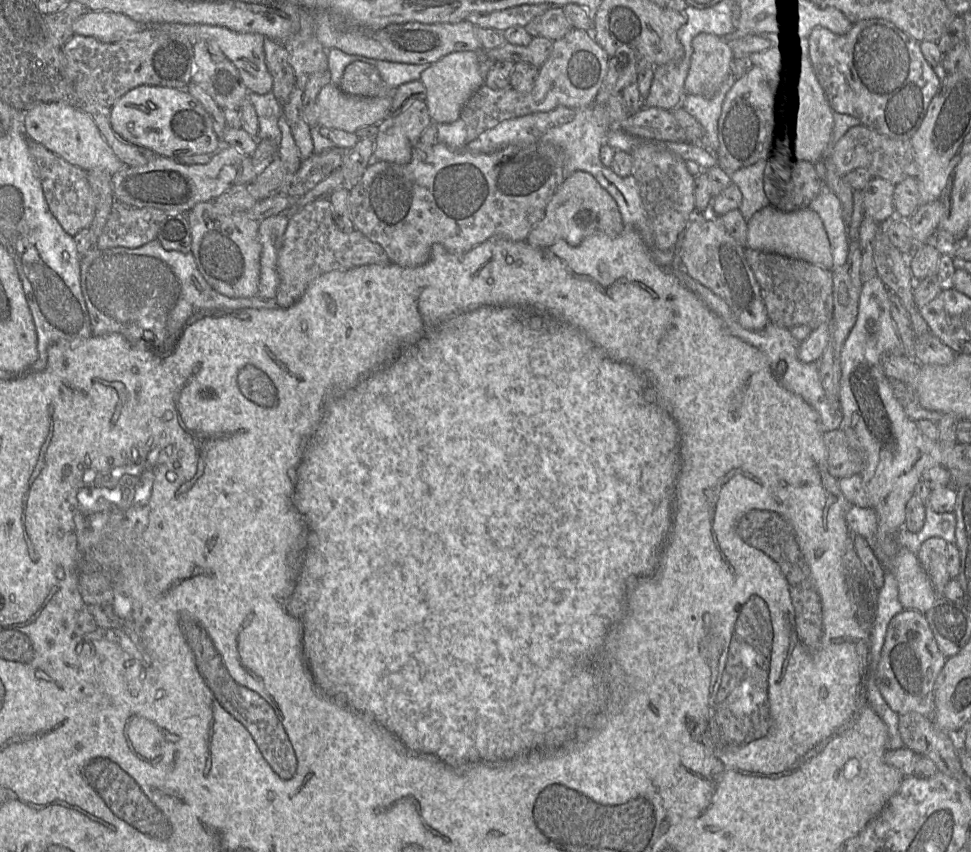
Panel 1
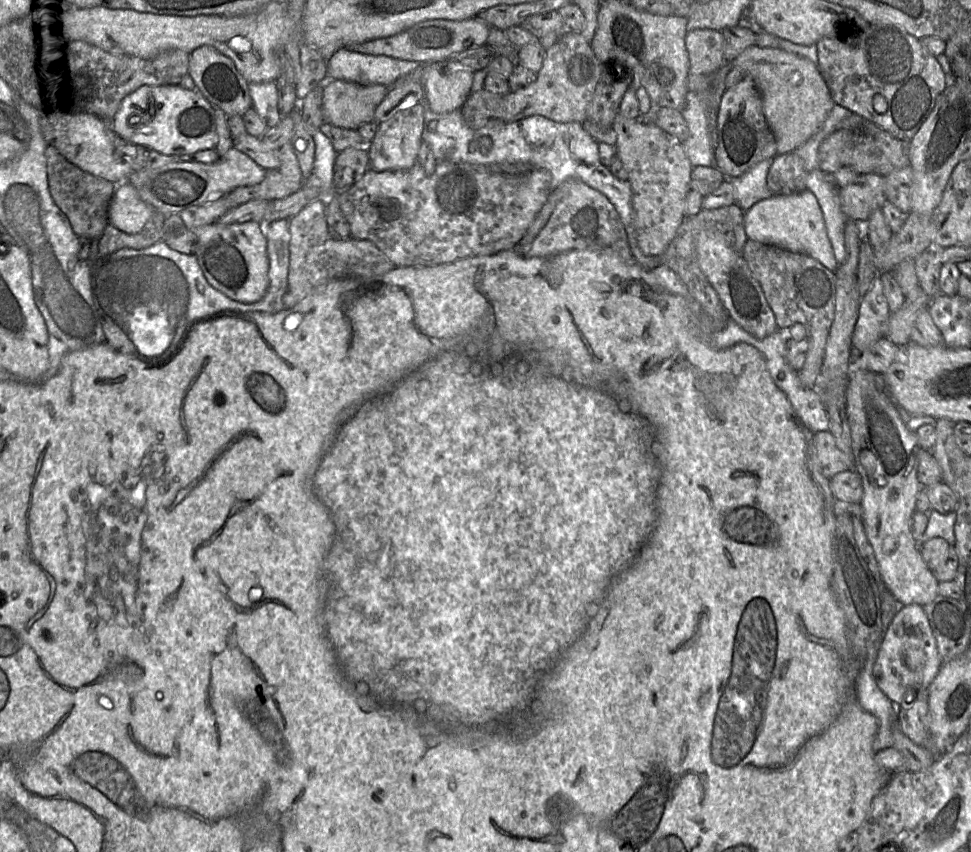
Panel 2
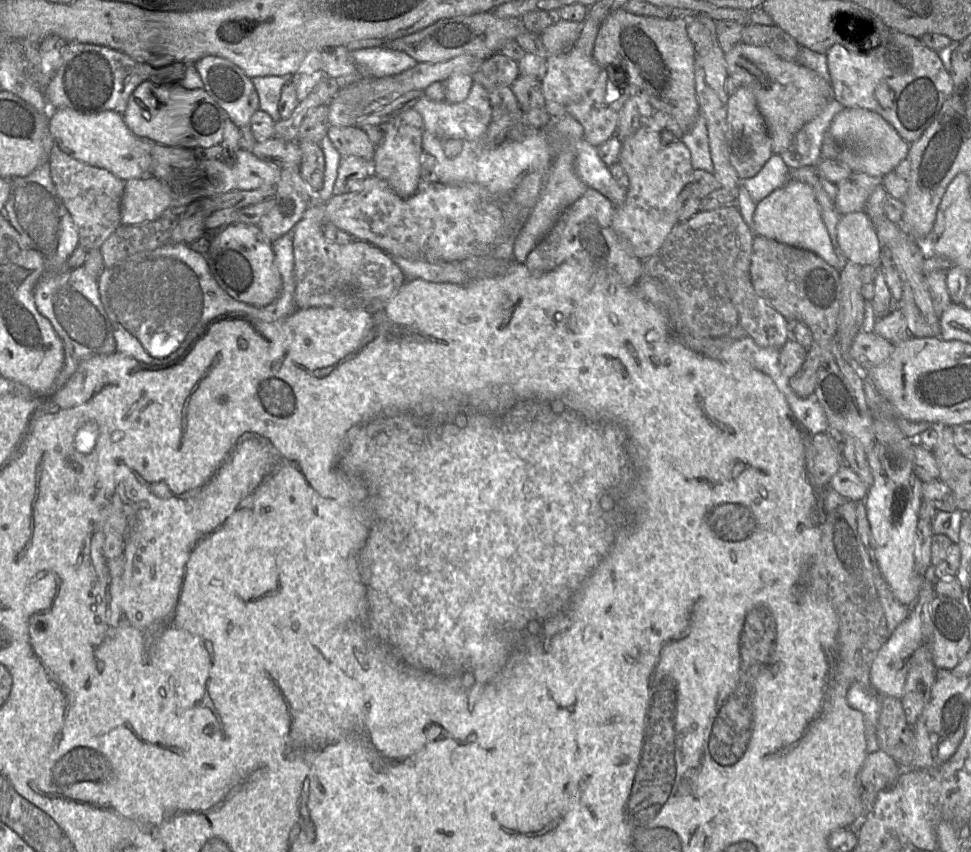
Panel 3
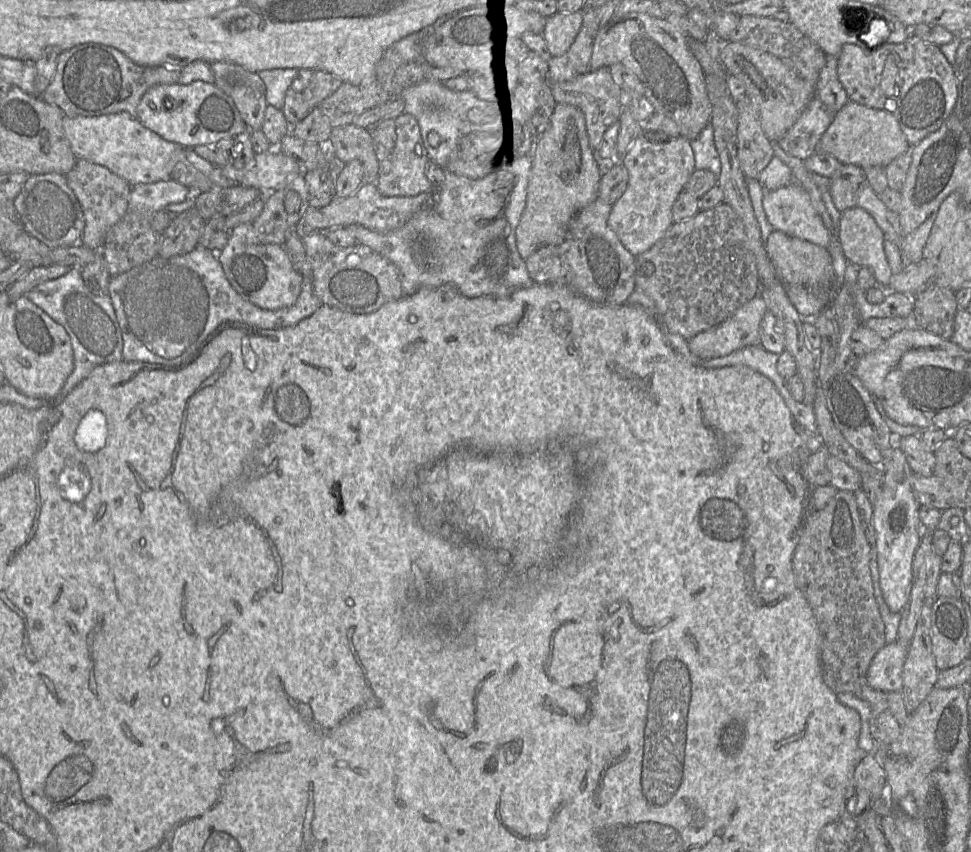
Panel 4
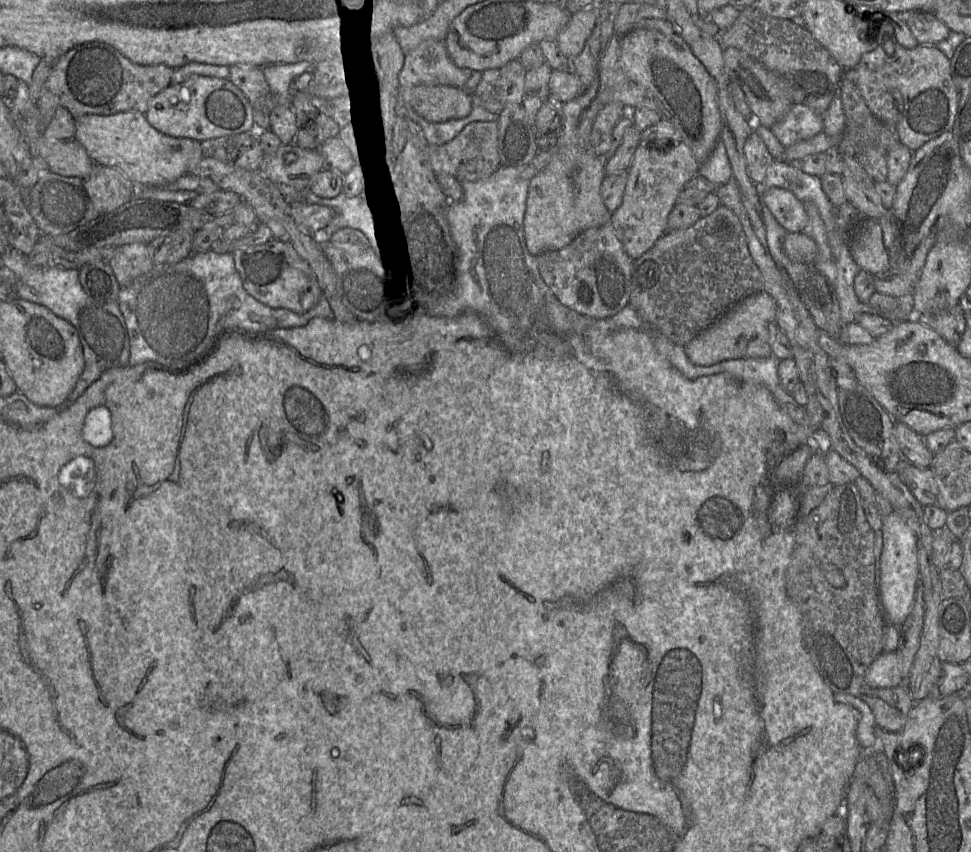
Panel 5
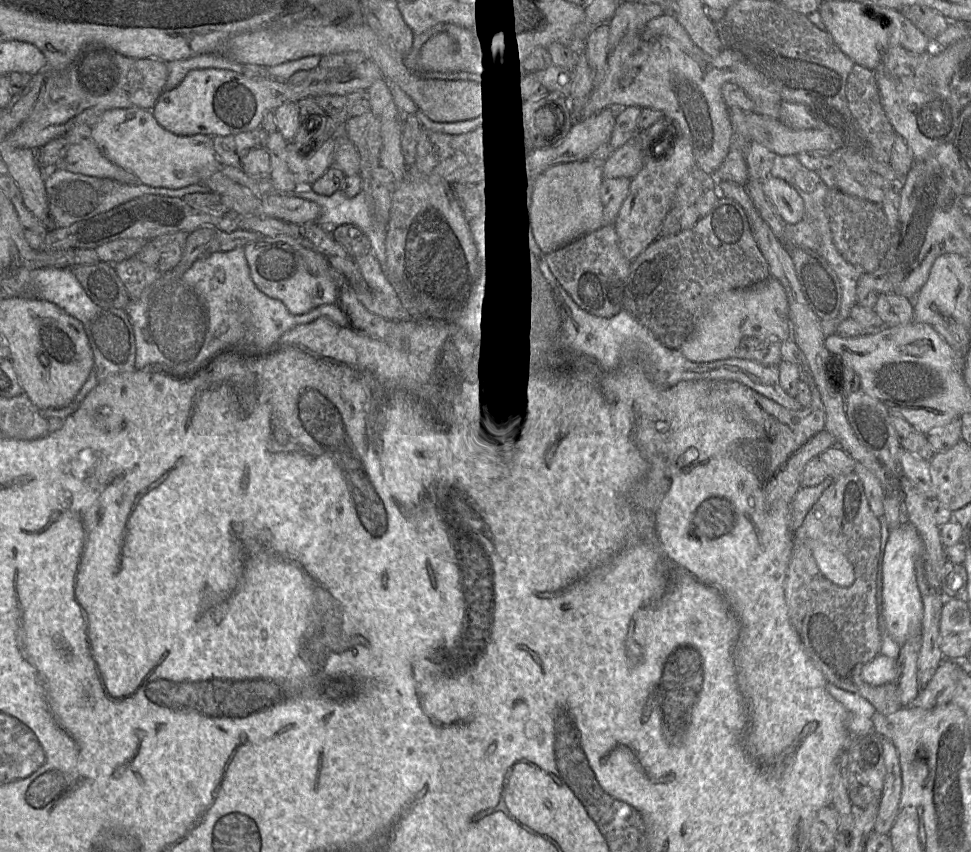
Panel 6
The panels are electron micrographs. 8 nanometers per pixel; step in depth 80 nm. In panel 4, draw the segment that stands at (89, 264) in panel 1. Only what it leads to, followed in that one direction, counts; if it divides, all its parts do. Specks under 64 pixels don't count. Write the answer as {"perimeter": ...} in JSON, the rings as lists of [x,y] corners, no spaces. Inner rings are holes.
{"perimeter":[[[203,246],[170,258],[156,256],[141,266],[111,277],[108,295],[122,331],[123,359],[162,366],[185,366],[199,354],[214,333],[225,325],[239,324],[241,327],[253,329],[276,329],[294,326],[310,317],[323,306],[313,292],[312,272],[304,260],[299,260],[299,257],[289,254],[288,251],[287,253],[294,269],[303,278],[301,292],[292,306],[275,310],[260,308],[244,299],[228,281],[217,254]]]}

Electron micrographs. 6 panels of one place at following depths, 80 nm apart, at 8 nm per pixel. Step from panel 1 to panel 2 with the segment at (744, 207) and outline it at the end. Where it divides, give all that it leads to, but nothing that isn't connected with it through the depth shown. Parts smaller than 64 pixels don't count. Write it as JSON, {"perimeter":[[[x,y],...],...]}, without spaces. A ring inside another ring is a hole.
{"perimeter":[[[773,158],[761,161],[743,175],[730,179],[735,188],[736,204],[743,212],[772,195],[767,187],[767,175],[772,162]]]}

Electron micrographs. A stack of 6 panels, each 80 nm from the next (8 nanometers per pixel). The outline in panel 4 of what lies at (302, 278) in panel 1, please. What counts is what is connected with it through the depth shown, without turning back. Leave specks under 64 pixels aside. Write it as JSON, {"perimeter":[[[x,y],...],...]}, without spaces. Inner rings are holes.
{"perimeter":[[[325,232],[309,234],[302,237],[302,241],[312,267],[313,292],[323,306],[365,315],[403,297],[398,268],[369,247],[340,247],[332,243]]]}

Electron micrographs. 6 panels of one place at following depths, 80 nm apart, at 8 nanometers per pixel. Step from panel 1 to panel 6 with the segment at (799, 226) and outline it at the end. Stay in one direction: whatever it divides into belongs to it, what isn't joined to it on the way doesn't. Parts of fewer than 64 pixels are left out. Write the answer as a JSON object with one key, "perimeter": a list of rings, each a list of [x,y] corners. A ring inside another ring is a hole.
{"perimeter":[[[771,175],[761,182],[765,196],[787,224],[794,225],[802,221],[804,201],[794,187]]]}

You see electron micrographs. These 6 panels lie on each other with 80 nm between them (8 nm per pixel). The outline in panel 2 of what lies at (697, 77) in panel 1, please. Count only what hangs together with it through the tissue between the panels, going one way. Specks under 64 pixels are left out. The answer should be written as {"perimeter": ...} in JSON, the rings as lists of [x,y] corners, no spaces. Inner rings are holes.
{"perimeter":[[[692,30],[687,32],[685,42],[689,54],[690,74],[713,74],[727,63],[724,57],[724,37],[721,31]]]}

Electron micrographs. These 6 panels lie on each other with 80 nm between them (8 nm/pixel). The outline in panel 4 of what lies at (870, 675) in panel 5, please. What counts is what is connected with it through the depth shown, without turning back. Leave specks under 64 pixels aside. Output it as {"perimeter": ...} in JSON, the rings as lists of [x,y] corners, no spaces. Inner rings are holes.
{"perimeter":[[[898,641],[885,644],[870,664],[867,673],[869,684],[882,691],[902,691],[907,654],[907,646]]]}

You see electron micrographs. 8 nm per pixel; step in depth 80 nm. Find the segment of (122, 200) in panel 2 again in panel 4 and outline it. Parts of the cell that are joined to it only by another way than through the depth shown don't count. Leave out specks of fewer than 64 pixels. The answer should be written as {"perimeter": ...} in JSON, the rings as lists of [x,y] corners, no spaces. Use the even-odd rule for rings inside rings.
{"perimeter":[[[172,179],[154,183],[135,184],[131,188],[129,209],[131,211],[158,211],[172,204],[184,202],[189,188]]]}

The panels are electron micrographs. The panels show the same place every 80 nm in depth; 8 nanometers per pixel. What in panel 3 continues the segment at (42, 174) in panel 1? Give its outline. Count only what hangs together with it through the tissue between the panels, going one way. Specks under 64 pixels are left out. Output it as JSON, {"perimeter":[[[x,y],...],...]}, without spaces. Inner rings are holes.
{"perimeter":[[[57,145],[50,151],[49,168],[56,191],[78,230],[79,245],[88,251],[100,249],[104,241],[122,225],[121,201],[125,181],[106,169],[88,165],[67,155]]]}

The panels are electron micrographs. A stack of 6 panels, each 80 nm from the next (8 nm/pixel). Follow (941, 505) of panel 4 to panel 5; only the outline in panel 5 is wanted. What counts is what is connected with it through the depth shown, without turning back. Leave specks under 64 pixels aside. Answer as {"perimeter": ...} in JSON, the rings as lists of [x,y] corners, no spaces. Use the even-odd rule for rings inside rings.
{"perimeter":[[[902,457],[898,474],[924,507],[937,504],[937,483],[930,468],[917,467]]]}

